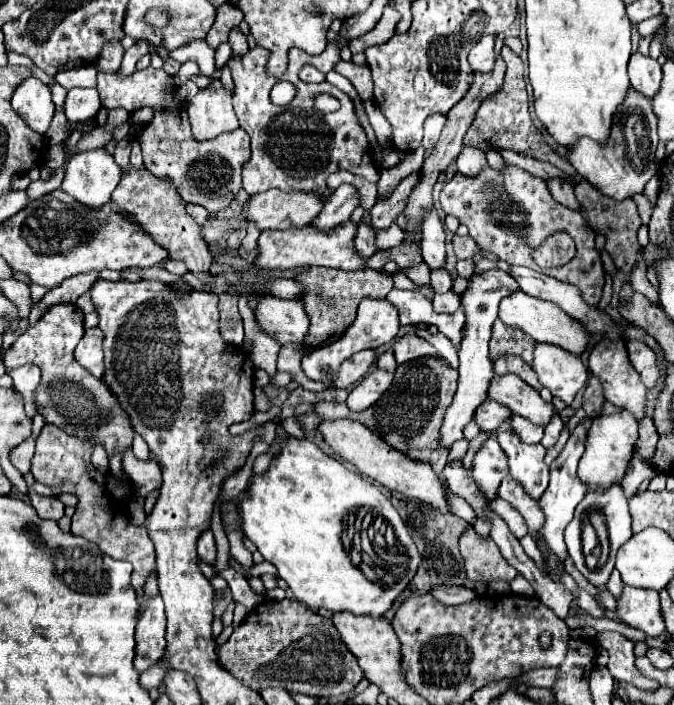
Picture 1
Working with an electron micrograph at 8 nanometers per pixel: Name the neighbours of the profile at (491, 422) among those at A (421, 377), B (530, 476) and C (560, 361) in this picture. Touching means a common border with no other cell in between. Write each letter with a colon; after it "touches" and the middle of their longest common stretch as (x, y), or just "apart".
A: apart
B: touches (500, 426)
C: apart

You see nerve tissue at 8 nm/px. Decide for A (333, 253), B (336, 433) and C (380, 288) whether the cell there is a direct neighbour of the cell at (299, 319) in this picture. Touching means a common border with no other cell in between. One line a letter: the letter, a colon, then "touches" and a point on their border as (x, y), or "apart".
A: apart
B: apart
C: touches (309, 321)

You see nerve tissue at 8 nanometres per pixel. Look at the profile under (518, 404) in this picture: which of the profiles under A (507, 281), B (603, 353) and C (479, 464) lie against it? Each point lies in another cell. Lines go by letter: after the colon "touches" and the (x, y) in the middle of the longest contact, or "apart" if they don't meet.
A: touches (489, 386)
B: apart
C: apart

